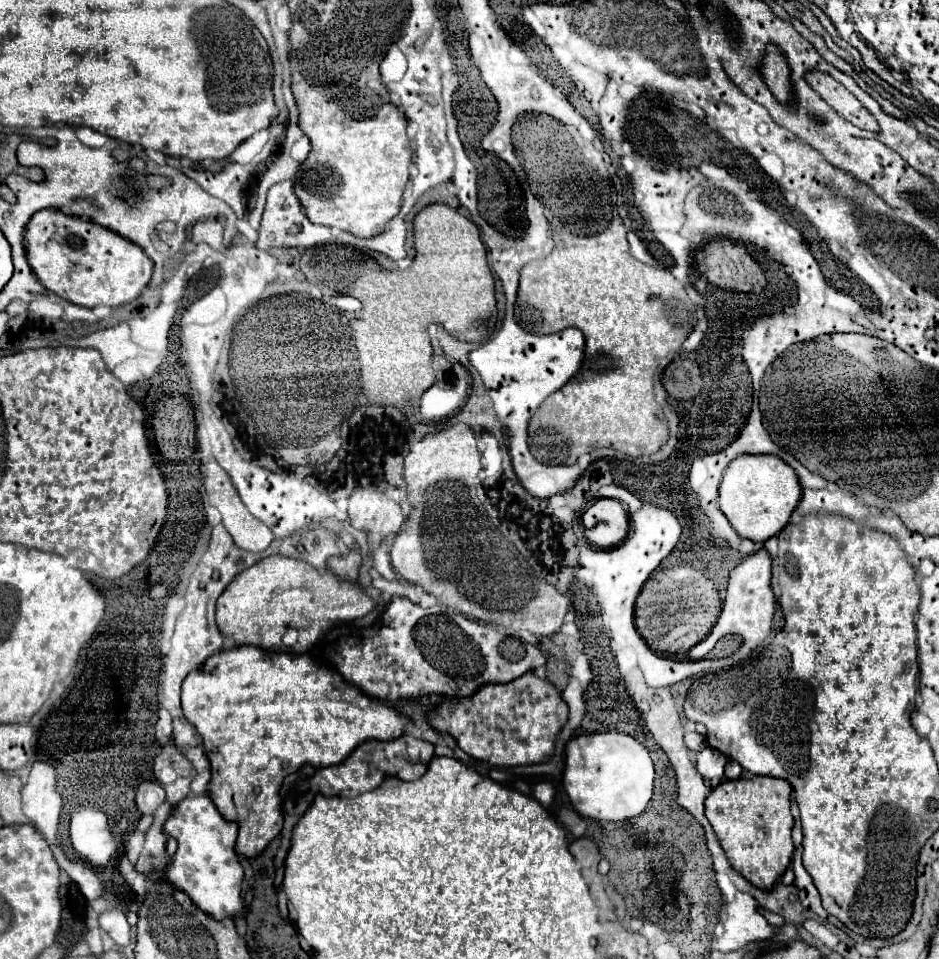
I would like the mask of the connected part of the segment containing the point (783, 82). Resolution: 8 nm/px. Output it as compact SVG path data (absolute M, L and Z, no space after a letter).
M769 44L767 46L767 56L761 64L761 74L765 84L769 86L769 90L775 94L775 98L779 102L789 102L789 92L791 92L791 82L789 82L789 66L785 62L785 58L781 56L779 48Z

